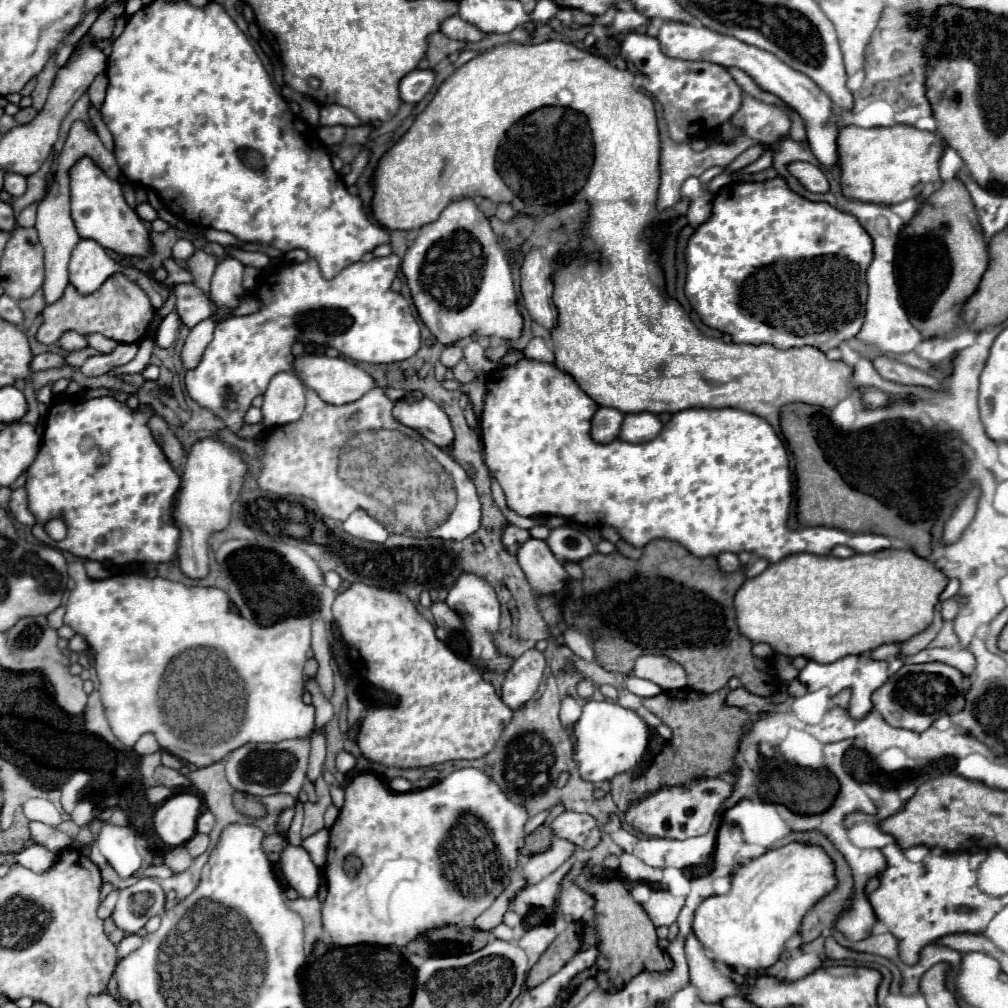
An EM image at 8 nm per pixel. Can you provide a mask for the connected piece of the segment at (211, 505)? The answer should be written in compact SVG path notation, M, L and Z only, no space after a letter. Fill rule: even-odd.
M219 440L195 442L183 470L183 488L175 500L175 522L181 528L179 538L179 566L189 578L205 578L209 572L207 540L213 532L223 530L231 518L231 506L237 500L247 466L243 460L229 452Z

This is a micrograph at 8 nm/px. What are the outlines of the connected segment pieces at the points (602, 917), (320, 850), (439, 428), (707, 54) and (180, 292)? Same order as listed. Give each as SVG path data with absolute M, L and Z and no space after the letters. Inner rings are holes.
M585 866L581 876L575 880L577 886L585 888L595 898L595 926L599 932L599 952L605 958L607 966L597 964L593 976L597 986L605 992L619 992L633 976L645 972L665 972L673 968L671 956L659 948L659 940L655 934L655 926L649 920L647 912L641 904L637 904L625 886L623 880L607 880L607 882L593 882L587 876L589 868Z
M319 830L313 836L303 840L303 848L307 848L313 854L313 860L317 866L325 864L325 854L327 854L327 842L329 842L329 830Z
M401 398L395 404L395 418L405 426L415 428L423 438L437 444L439 448L453 448L455 432L451 420L433 400L423 398L417 402L405 402L405 398Z
M663 24L659 34L657 34L661 52L669 58L677 60L703 60L703 62L713 62L721 66L737 66L745 70L763 90L777 94L783 102L787 102L791 108L797 110L797 114L805 122L807 130L807 140L811 152L817 156L817 160L827 166L829 170L839 172L839 148L837 148L837 138L839 138L839 126L831 122L833 118L833 106L831 98L803 72L795 72L793 68L787 68L779 58L771 56L769 52L763 52L761 48L743 44L735 40L733 36L723 36L719 32L711 32L709 28L703 26L691 26L691 24Z
M177 284L173 286L173 294L175 294L175 310L187 328L197 326L199 322L207 320L213 314L213 308L209 312L209 298L195 284Z

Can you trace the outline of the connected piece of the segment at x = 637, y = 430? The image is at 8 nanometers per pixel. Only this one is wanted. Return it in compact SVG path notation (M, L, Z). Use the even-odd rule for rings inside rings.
M651 412L625 414L619 440L623 442L649 442L661 432L661 420Z

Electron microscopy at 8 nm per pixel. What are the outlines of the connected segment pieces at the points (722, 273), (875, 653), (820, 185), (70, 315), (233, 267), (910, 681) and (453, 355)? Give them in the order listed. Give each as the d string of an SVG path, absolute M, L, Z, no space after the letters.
M775 178L769 182L733 182L723 186L713 196L713 208L711 216L691 234L687 248L685 248L685 262L687 262L687 278L685 278L685 294L691 300L693 310L699 314L699 318L725 334L731 334L733 342L745 342L745 344L771 344L775 348L799 348L799 346L813 346L821 352L827 352L833 346L839 346L841 342L855 338L863 326L865 320L865 302L867 302L867 268L873 262L873 238L867 234L867 230L859 224L859 220L843 212L827 202L811 202L801 196L797 196L785 182L785 178Z
M883 644L875 650L871 650L869 654L873 660L891 660L895 656L899 656L899 644Z
M793 162L789 164L791 174L811 192L829 192L829 182L825 174L818 167L808 162Z
M115 274L107 278L99 292L93 292L91 296L79 296L69 284L55 304L43 308L43 318L45 322L37 332L37 340L49 346L57 344L59 338L69 330L75 330L83 336L101 332L117 342L137 342L145 338L147 326L153 320L153 306L137 284L129 282L123 274Z
M223 258L217 264L209 292L211 300L219 304L219 308L213 314L213 320L227 318L227 308L235 308L235 304L239 304L239 298L243 296L243 270L245 266L235 258Z
M941 662L905 664L887 680L887 684L883 684L883 688L879 688L879 692L875 692L873 706L883 714L887 724L923 732L939 720L939 716L961 712L965 708L965 692L965 676L953 666Z
M447 346L443 350L443 354L441 354L441 362L447 368L453 368L461 358L463 358L463 350L459 346Z

